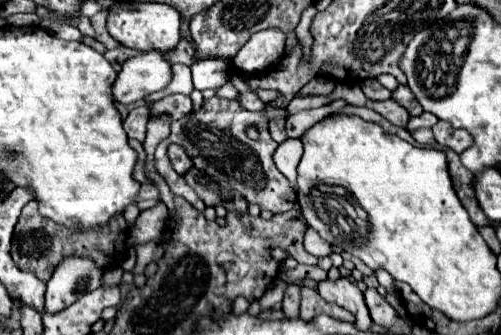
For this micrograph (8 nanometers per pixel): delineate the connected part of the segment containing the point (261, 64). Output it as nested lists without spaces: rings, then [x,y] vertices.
[[[267,28],[249,38],[249,42],[235,56],[235,66],[247,74],[261,72],[277,64],[283,56],[285,34],[279,28]]]

